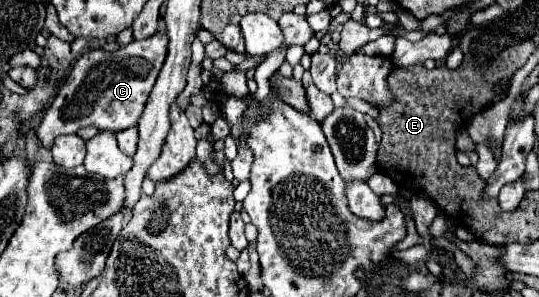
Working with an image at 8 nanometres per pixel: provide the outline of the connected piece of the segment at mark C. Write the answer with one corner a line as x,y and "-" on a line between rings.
158,31
156,35
142,41
132,41
118,51
96,49
84,53
72,67
66,83
60,87
60,93
56,95
50,109
44,113
40,127
36,129
40,147
52,149
58,135
78,133
78,129
90,125
108,129
112,133
136,127
164,63
166,47
168,37
166,33

